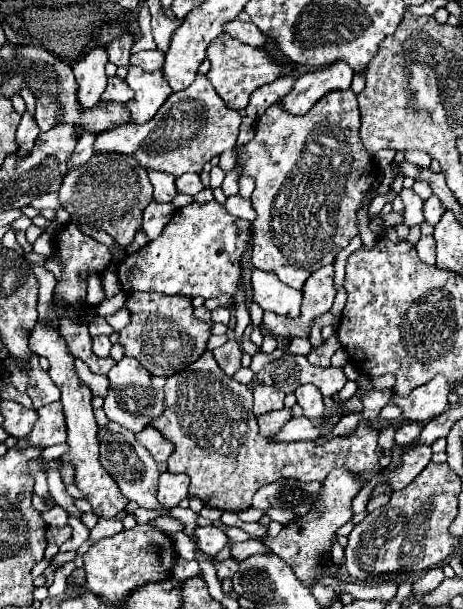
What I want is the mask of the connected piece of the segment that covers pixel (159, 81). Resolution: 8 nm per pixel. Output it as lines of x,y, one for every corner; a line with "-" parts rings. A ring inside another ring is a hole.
131,67
127,73
127,85
135,91
135,99
127,103
135,123
151,121
163,101
167,101
167,97
173,93
161,69
147,73
139,67

